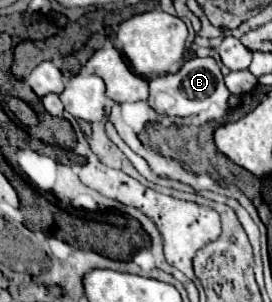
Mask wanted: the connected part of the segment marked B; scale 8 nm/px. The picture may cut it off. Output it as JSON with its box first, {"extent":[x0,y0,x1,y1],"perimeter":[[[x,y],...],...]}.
{"extent":[149,57,229,117],"perimeter":[[[193,57],[173,75],[161,75],[149,81],[149,105],[153,111],[171,117],[189,117],[205,111],[209,105],[225,105],[229,91],[213,57]]]}

